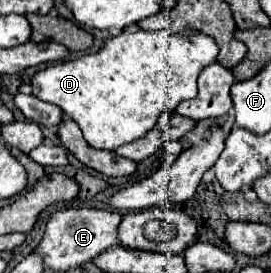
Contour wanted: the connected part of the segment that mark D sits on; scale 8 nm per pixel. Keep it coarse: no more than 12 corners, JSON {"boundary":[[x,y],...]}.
{"boundary":[[122,30],[32,76],[94,148],[194,98],[210,36]]}

